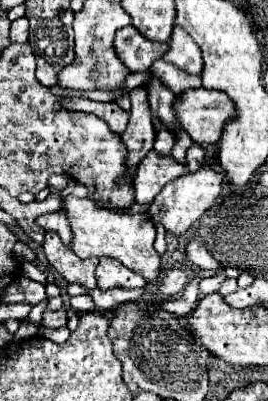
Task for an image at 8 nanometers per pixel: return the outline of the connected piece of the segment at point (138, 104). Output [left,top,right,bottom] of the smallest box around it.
[121,86,155,166]

